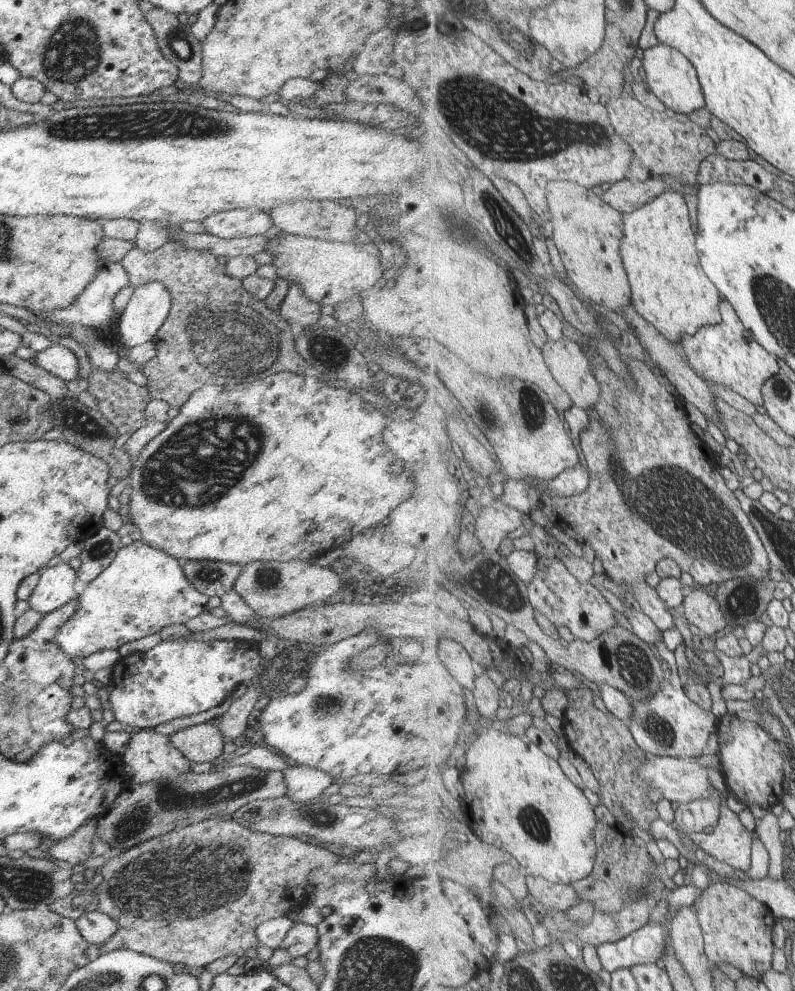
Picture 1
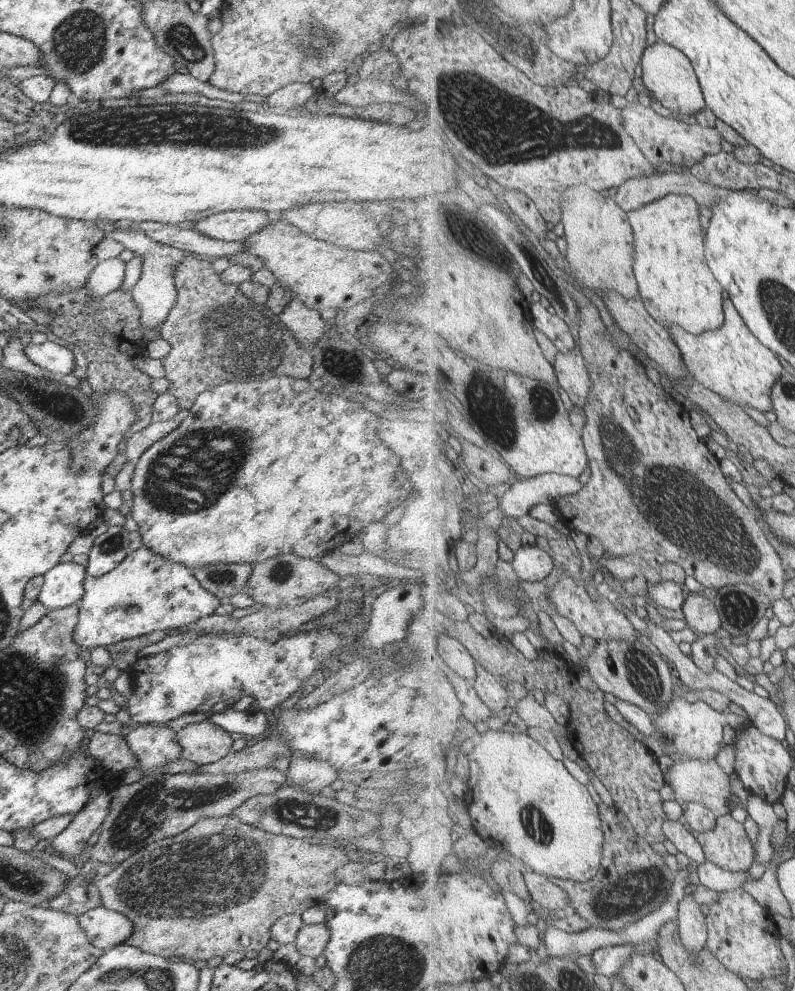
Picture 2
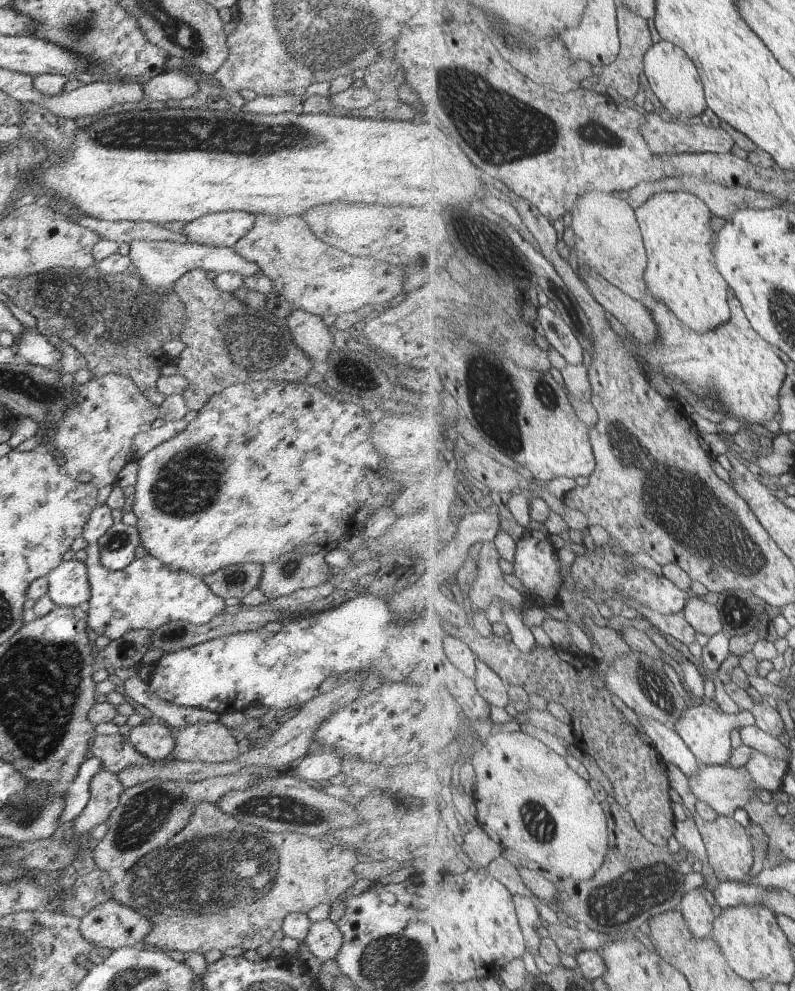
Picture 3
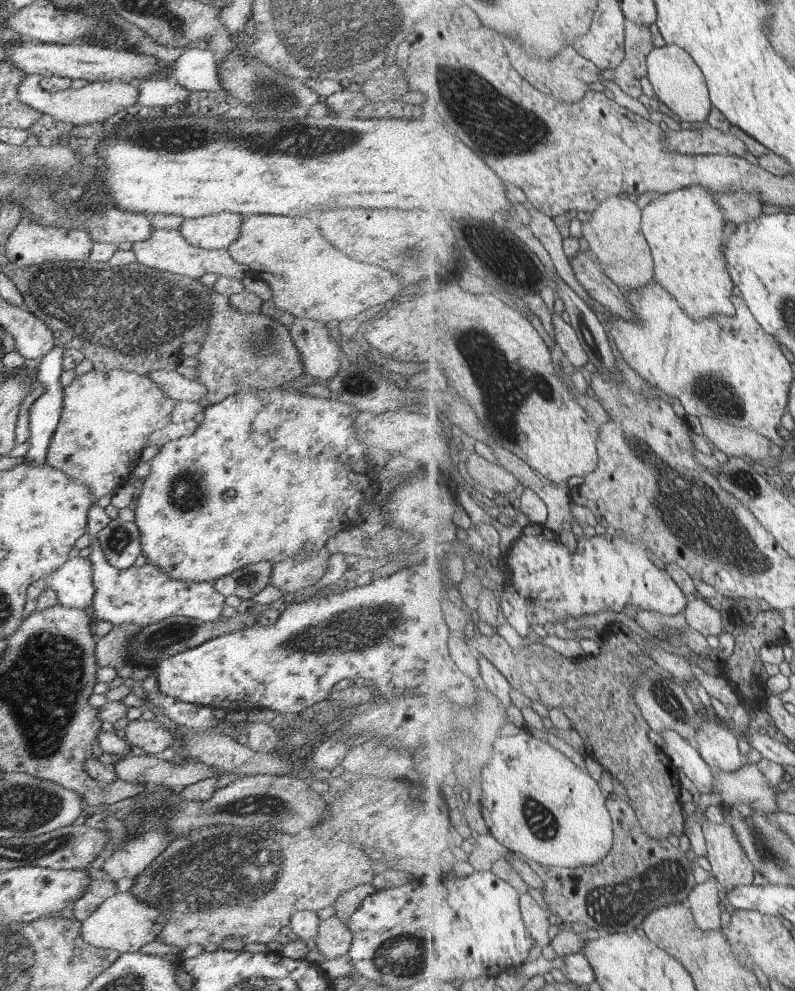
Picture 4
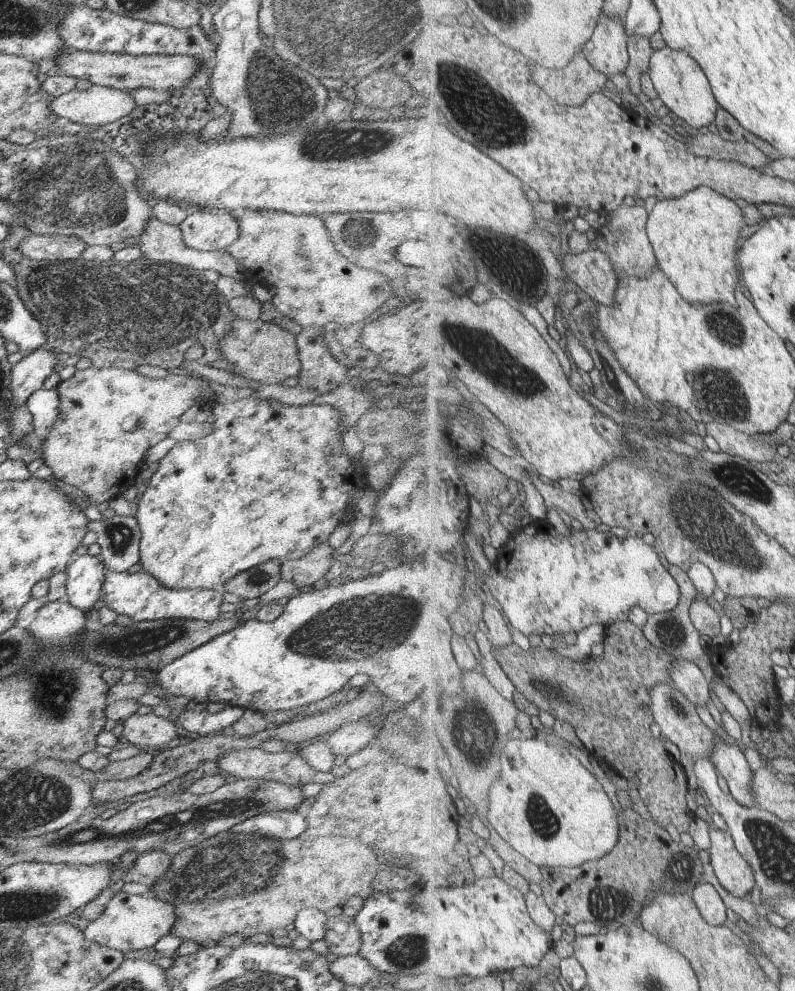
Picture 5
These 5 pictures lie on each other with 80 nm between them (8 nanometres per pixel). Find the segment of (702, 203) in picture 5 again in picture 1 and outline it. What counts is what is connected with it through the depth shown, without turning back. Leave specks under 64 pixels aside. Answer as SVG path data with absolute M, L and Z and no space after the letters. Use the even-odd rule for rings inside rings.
M665 191L655 200L647 203L644 207L634 210L632 213L624 213L624 234L622 257L628 276L633 284L633 300L635 308L656 329L659 329L669 340L681 343L682 338L694 335L704 326L718 325L722 321L719 312L719 292L717 286L709 282L701 270L700 252L696 234L696 226L691 222L689 204L683 193L679 191Z

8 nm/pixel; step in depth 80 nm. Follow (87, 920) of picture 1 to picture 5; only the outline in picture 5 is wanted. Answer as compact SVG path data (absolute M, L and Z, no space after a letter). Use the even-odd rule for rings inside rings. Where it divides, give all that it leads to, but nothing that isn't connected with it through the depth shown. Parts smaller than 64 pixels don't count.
M151 894L113 895L99 918L89 921L82 931L90 943L106 946L120 953L152 947L161 936L169 933L176 921L176 906Z

